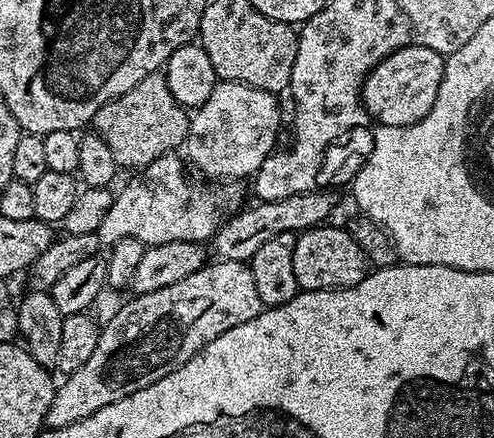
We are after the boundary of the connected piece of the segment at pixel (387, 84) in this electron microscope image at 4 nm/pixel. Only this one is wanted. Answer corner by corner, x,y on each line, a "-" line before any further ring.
405,47
384,57
384,61
380,61
380,65
373,67
368,77
362,82
362,104
366,107
367,116
375,124
383,127
403,127
420,121
432,109
445,72
444,56
436,53
436,49

